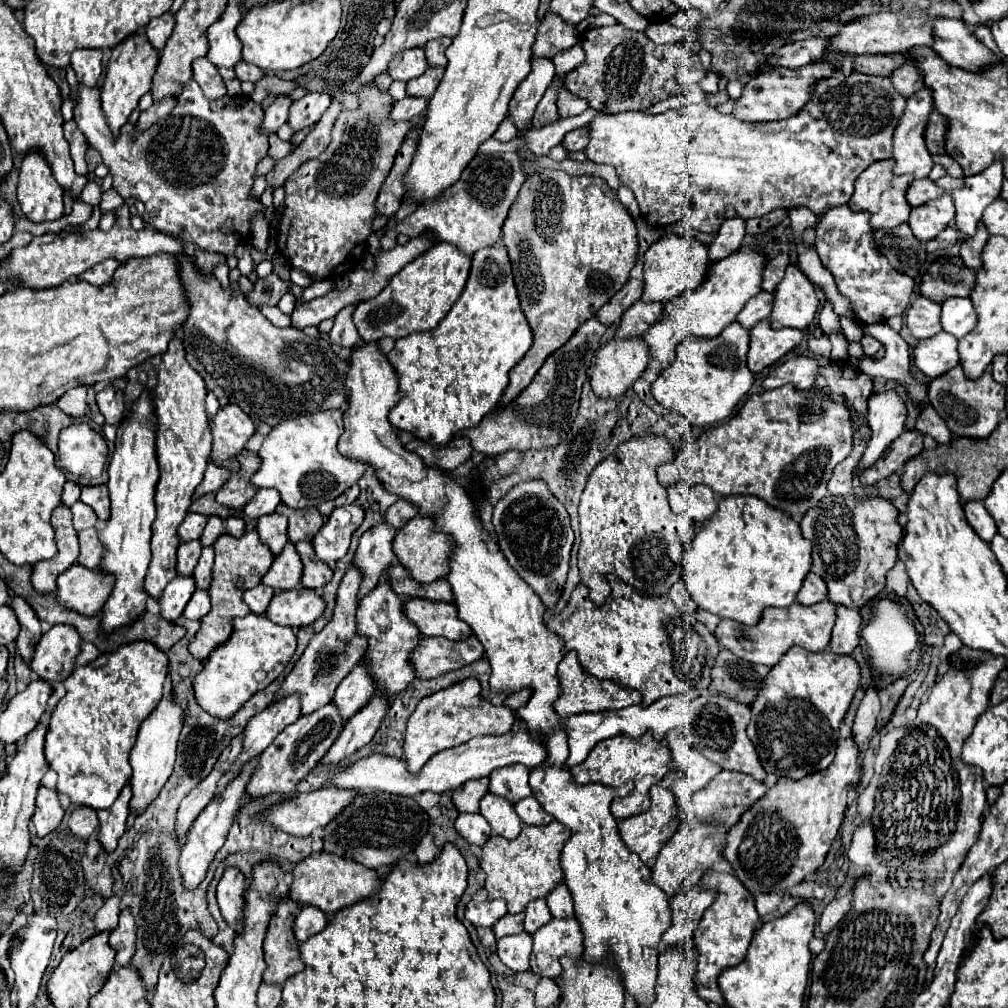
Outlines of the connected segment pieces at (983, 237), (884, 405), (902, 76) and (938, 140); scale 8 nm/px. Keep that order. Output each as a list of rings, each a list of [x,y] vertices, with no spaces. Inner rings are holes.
[[[980,224],[978,230],[976,230],[976,234],[974,234],[972,238],[968,238],[968,240],[962,242],[960,258],[964,260],[964,264],[966,264],[970,270],[980,270],[980,266],[982,266],[980,254],[982,254],[982,250],[984,250],[988,238],[990,238],[988,230],[984,230],[984,224]]]
[[[894,390],[872,394],[872,398],[868,400],[868,426],[872,430],[872,436],[868,440],[864,456],[856,464],[854,470],[856,480],[866,468],[870,468],[884,454],[892,440],[896,440],[904,432],[904,422],[906,406]]]
[[[906,62],[896,72],[892,72],[890,78],[892,78],[892,84],[896,86],[896,92],[902,94],[904,98],[910,98],[914,92],[918,92],[924,86],[920,72],[910,62]]]
[[[936,112],[930,114],[926,130],[924,130],[924,140],[926,140],[926,148],[930,154],[944,154],[944,130],[946,130],[946,122],[944,118],[940,118]]]

